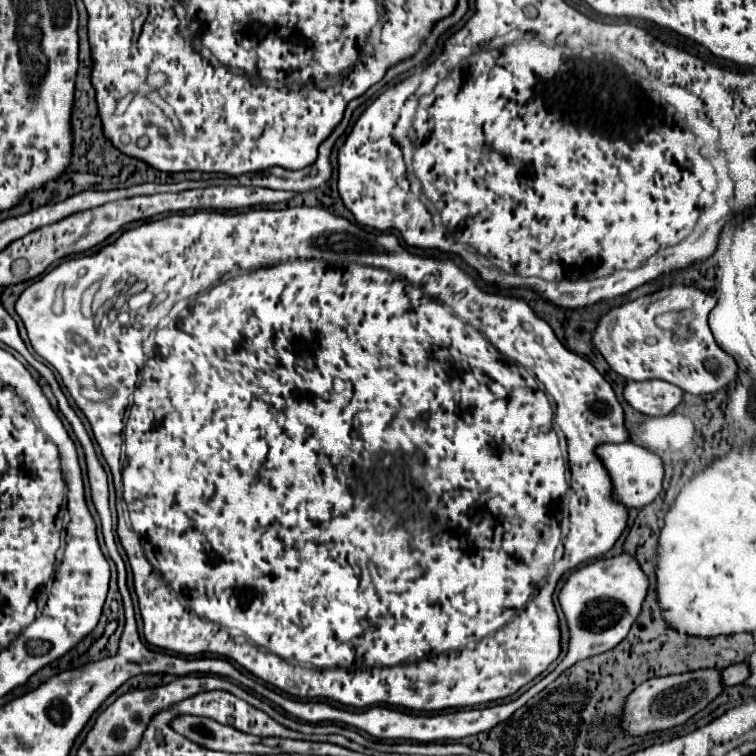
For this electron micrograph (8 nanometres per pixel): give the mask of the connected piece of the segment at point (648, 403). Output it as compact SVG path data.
M664 380L628 382L624 386L624 400L638 412L648 416L670 414L682 400L682 390Z

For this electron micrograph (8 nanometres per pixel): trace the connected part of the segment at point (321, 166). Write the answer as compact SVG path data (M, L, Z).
M346 110L344 120L336 126L336 130L320 144L318 158L312 166L306 166L304 170L280 170L278 166L272 170L262 170L262 172L252 172L252 174L242 174L236 180L238 186L260 186L260 188L270 188L270 190L286 190L286 192L306 192L322 186L324 182L330 180L332 166L330 166L330 152L334 142L340 138L340 134L346 130L350 120L350 110Z

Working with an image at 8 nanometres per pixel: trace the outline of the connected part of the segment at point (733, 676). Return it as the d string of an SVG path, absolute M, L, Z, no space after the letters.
M746 662L732 664L720 672L720 680L724 682L724 686L736 686L736 684L742 684L748 678L748 674L750 674L750 670L748 670Z

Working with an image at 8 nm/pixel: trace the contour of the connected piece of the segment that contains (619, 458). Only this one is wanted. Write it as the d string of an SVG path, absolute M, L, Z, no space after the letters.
M624 442L624 444L598 446L596 456L604 464L604 468L608 470L608 476L612 478L614 498L620 504L624 504L626 508L642 508L642 506L650 504L660 494L664 466L662 466L662 460L654 452L650 452L642 446L636 446L632 442Z

